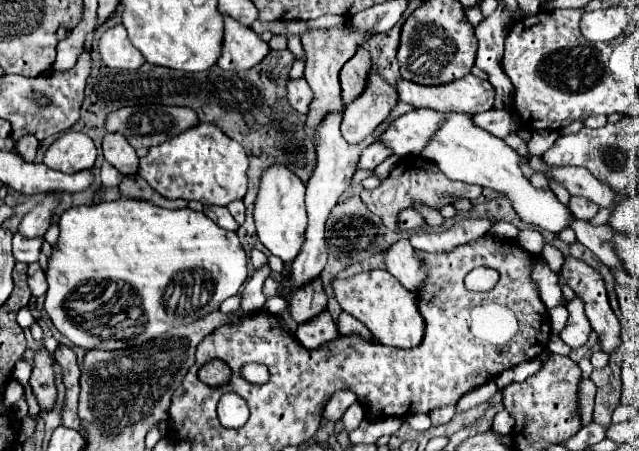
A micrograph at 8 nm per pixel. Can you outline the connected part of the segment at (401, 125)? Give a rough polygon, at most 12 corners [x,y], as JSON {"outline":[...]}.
{"outline":[[418,107],[378,137],[398,157],[418,155],[442,121]]}

